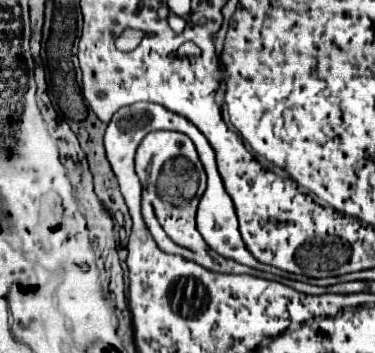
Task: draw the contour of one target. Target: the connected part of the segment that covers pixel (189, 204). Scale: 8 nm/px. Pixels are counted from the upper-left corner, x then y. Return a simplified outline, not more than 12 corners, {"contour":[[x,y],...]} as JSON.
{"contour":[[160,161],[144,173],[158,223],[174,243],[222,257],[196,229],[206,189],[200,161]]}

